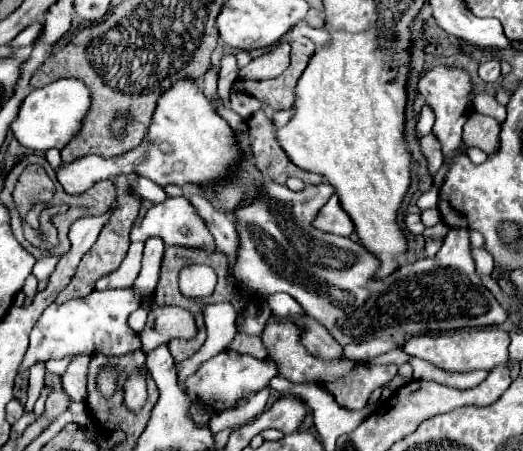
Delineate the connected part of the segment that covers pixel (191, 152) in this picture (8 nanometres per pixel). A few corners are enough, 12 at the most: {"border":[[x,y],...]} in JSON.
{"border":[[176,81],[142,145],[58,169],[68,195],[136,171],[162,187],[228,181],[234,129]]}

